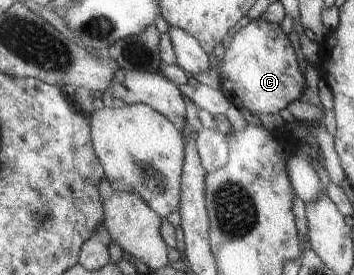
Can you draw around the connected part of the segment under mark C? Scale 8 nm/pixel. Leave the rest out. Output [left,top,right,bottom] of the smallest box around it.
[219,19,303,115]

